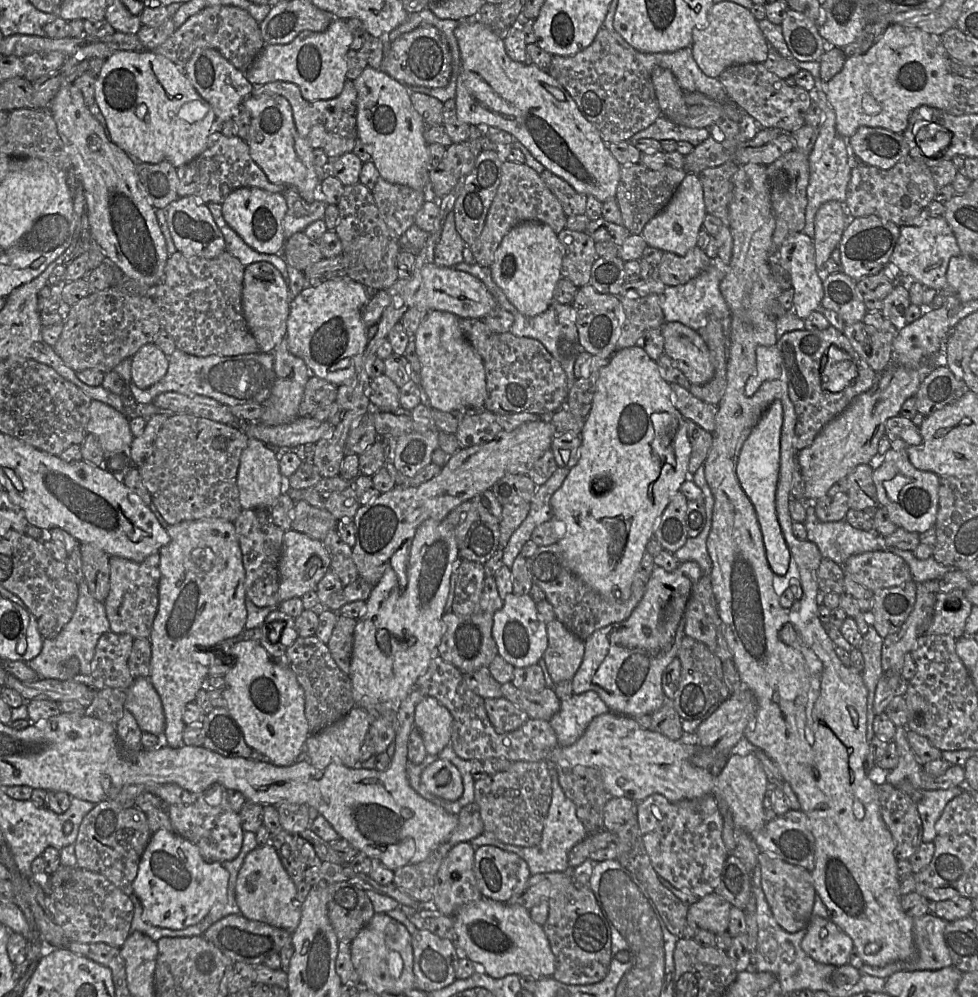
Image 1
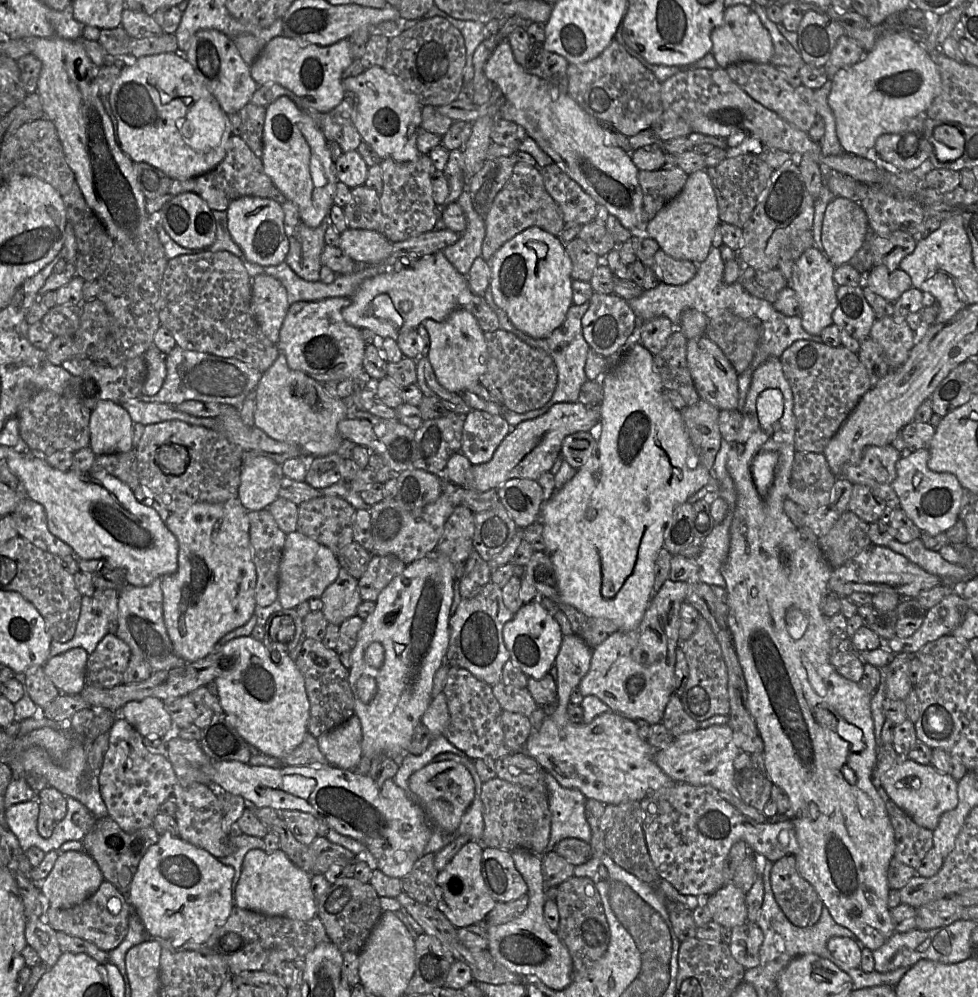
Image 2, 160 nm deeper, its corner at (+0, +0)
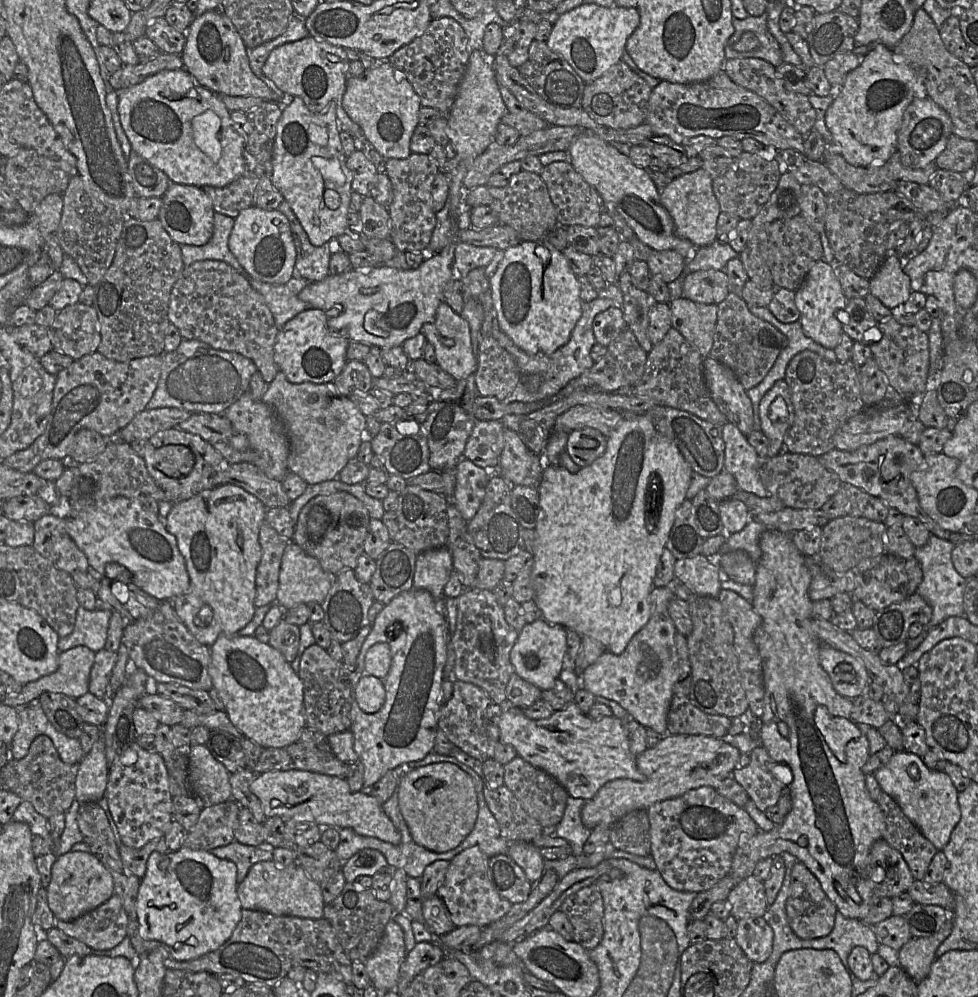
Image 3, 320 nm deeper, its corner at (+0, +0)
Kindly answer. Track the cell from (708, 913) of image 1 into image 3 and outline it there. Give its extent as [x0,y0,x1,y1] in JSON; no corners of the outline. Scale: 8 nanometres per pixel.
[726,875,768,921]

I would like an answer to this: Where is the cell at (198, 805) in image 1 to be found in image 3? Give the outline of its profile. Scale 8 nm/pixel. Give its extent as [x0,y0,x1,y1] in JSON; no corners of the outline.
[106,742,173,848]

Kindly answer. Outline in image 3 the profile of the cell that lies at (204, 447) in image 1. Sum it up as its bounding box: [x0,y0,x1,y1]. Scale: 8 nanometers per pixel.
[143,427,230,503]

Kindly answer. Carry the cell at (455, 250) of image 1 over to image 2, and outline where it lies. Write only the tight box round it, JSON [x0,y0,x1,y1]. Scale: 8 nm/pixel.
[442,191,485,276]

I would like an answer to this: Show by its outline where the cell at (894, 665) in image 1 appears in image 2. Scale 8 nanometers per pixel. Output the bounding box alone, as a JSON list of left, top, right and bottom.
[880,653,915,700]

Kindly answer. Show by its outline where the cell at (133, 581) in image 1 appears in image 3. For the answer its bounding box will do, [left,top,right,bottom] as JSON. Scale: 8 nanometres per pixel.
[122,600,213,689]

